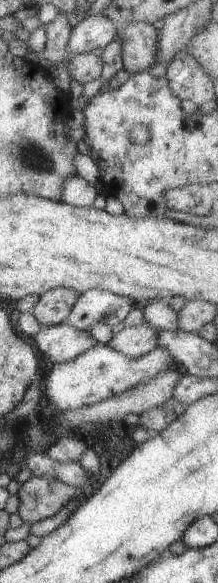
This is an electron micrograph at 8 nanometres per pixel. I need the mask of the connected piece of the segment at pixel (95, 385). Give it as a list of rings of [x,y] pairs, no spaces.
[[[98,343],[72,360],[53,363],[50,371],[42,379],[42,392],[53,410],[73,411],[81,406],[93,405],[112,395],[120,394],[171,367],[177,367],[171,355],[157,346],[144,356],[129,359],[112,350],[107,344]]]

